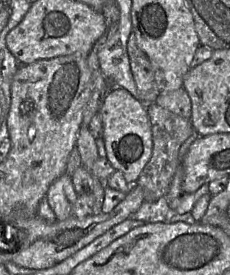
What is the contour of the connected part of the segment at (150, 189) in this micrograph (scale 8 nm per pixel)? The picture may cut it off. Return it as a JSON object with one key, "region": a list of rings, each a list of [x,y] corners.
{"region":[[[156,103],[147,105],[147,113],[151,123],[153,150],[137,184],[143,189],[144,201],[154,202],[168,194],[172,179],[180,164],[180,147],[195,130],[190,119],[177,115]]]}

